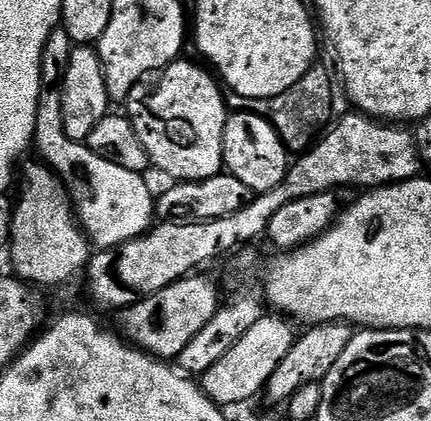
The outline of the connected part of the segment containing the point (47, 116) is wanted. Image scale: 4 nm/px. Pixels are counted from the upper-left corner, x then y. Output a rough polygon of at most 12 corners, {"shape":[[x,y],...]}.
{"shape":[[74,42],[42,47],[34,149],[64,182],[97,250],[154,225],[154,193],[62,123]]}

